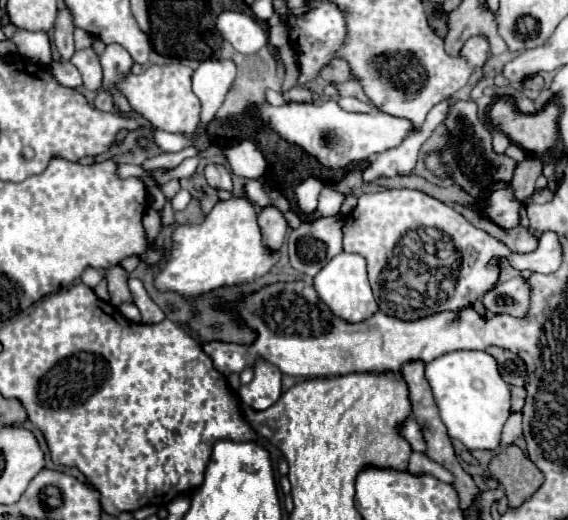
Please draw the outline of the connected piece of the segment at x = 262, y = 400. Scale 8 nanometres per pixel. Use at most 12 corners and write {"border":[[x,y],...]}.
{"border":[[255,360],[255,378],[237,394],[261,412],[279,400],[281,372]]}

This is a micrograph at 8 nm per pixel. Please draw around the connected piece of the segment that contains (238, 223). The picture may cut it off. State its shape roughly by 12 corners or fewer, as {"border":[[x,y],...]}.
{"border":[[247,198],[217,202],[177,226],[159,292],[193,300],[265,276]]}

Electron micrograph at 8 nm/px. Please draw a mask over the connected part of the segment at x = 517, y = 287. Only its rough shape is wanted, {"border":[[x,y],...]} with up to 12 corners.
{"border":[[499,282],[481,302],[491,314],[525,316],[529,284]]}

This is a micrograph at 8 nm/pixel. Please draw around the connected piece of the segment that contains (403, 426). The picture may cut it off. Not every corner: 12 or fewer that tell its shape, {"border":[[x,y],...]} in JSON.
{"border":[[409,416],[399,432],[411,448],[425,452],[421,426]]}

